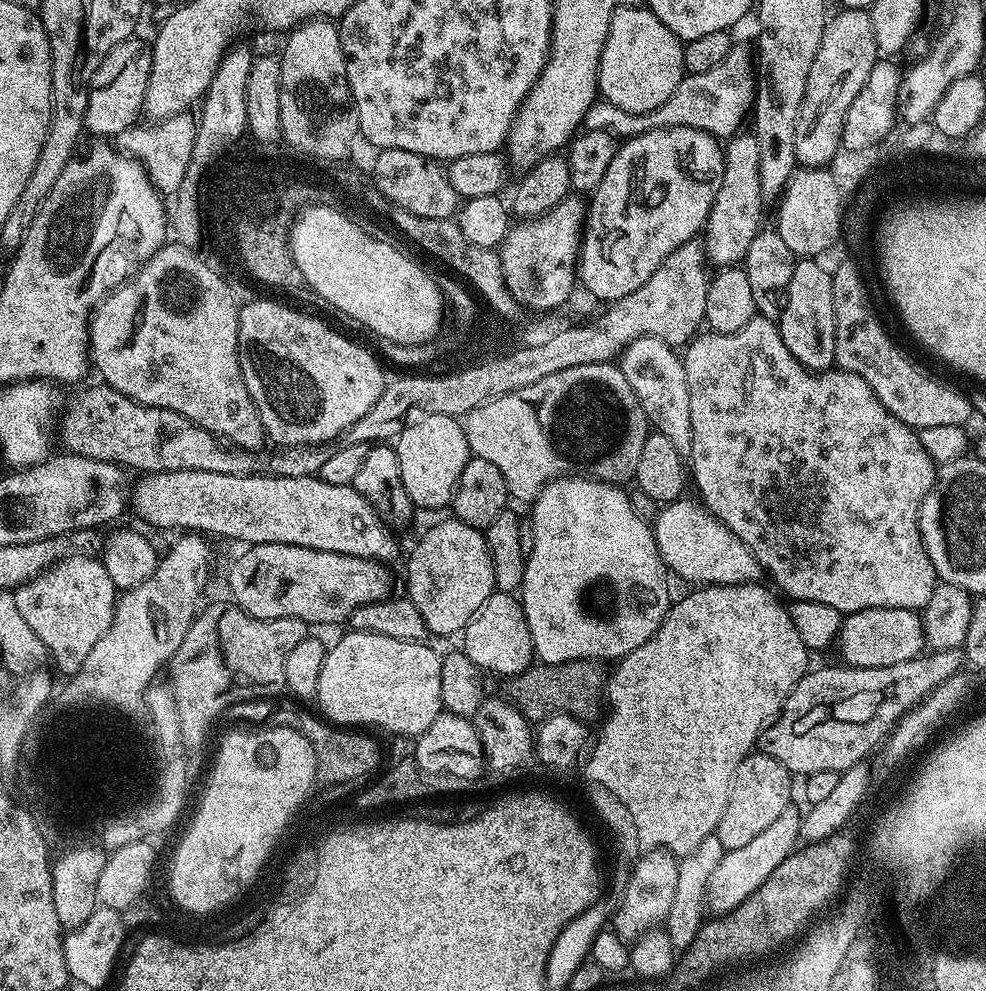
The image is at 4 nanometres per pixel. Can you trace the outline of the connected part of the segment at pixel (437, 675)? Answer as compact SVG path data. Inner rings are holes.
M351 630L345 632L345 636L342 637L333 648L331 645L324 653L322 672L318 674L318 690L314 697L315 703L320 703L321 710L319 709L319 711L336 726L364 726L360 724L377 724L378 727L385 728L386 731L393 732L396 736L415 738L423 734L430 726L430 722L434 722L434 718L439 716L442 711L440 701L440 695L442 694L441 653L436 653L435 650L431 648L431 643L421 642L419 640L406 642L398 638L386 638L386 634L370 634L369 632L353 632Z

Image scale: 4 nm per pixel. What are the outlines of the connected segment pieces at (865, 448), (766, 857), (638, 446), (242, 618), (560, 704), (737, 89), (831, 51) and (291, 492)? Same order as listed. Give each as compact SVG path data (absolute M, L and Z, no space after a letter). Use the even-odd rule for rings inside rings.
M759 314L746 322L742 330L734 330L734 334L701 331L688 341L683 349L682 359L686 382L690 386L691 483L692 480L696 483L701 496L699 499L704 507L713 512L747 546L766 576L773 580L771 583L785 597L792 596L793 601L809 600L822 606L834 606L834 610L841 614L867 608L922 610L926 602L930 602L930 594L934 594L938 581L934 566L926 554L926 546L920 540L920 507L936 482L938 465L932 461L930 454L926 454L917 429L906 426L898 418L891 416L886 406L878 402L874 390L870 390L868 383L858 378L858 374L839 370L811 372L809 368L802 366L802 362L798 362L798 358L794 358L794 354L786 350L786 342L782 342L777 321L767 320Z
M796 806L786 807L762 830L762 834L757 834L750 842L746 842L746 846L725 852L722 862L710 873L710 879L706 882L703 907L712 911L709 913L724 916L740 906L774 872L778 862L795 851L800 837L801 819L801 809L796 809Z
M612 362L607 364L579 364L578 366L570 366L566 370L558 370L556 374L550 374L525 388L515 389L512 392L502 393L500 396L485 400L483 404L479 404L476 408L465 413L462 416L462 423L469 453L478 458L486 458L486 462L498 466L502 478L506 478L509 497L513 501L528 500L527 502L535 501L536 495L549 481L565 474L575 473L577 470L583 470L587 475L598 480L604 480L607 484L620 486L625 483L623 480L631 481L638 470L638 457L642 455L642 445L646 442L650 431L646 414L642 414L642 406L638 406L638 398L634 394L634 390L630 390L630 382L626 382L626 374L622 374L622 370Z
M239 608L237 611L228 612L218 625L220 643L223 645L224 657L227 659L228 668L240 676L240 692L244 692L244 702L252 702L255 696L272 696L275 692L284 692L286 688L286 654L298 646L304 637L309 635L309 625L298 618L254 618Z
M567 660L561 664L536 662L525 672L507 677L508 692L506 691L506 696L512 701L512 705L530 722L539 722L548 716L553 716L555 712L565 712L579 720L591 722L596 716L596 711L599 708L601 711L602 701L606 696L606 672L600 668L603 667L595 660Z
M736 42L733 43L730 54L726 54L726 58L722 58L722 62L718 62L718 66L713 66L711 70L706 70L702 74L685 75L684 80L678 82L674 94L670 94L670 98L666 98L666 102L662 102L662 106L650 110L647 114L634 114L607 102L597 102L592 104L585 113L582 124L585 129L606 130L617 138L637 136L643 132L649 132L651 128L669 128L670 126L690 126L703 132L709 132L711 136L717 138L731 138L741 131L740 123L743 120L745 123L749 119L753 99L754 52L751 47L747 48L746 45Z
M841 7L837 16L829 15L824 25L818 54L810 65L810 78L806 78L806 94L798 110L796 123L796 158L805 168L831 165L836 152L841 151L840 135L846 122L846 110L862 90L870 70L876 65L878 49L874 38L871 11L863 8Z
M180 469L169 472L154 472L144 474L139 477L141 480L131 485L130 488L130 508L136 511L136 516L140 520L145 520L148 524L153 524L156 528L180 528L176 530L187 530L188 532L198 532L207 534L209 537L225 536L228 540L241 540L241 545L251 546L254 544L289 544L290 546L306 546L310 550L330 550L336 554L354 554L358 558L370 558L381 562L392 562L396 556L396 536L391 527L379 514L366 502L362 494L351 484L331 484L320 479L319 475L308 477L284 477L271 474L261 474L248 477L236 477L234 474L207 473L206 470Z

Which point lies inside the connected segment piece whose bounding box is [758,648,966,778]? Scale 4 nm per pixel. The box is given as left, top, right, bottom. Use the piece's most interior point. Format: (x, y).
(834, 716)

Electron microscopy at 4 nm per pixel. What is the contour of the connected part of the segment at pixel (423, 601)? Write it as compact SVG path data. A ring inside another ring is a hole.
M447 518L441 524L436 524L420 541L416 544L416 549L412 552L412 557L408 560L408 589L406 595L409 600L414 602L414 606L418 606L418 614L422 614L422 622L426 622L429 633L435 636L452 636L463 633L465 626L470 622L470 618L478 611L486 602L486 598L490 598L490 594L496 591L496 583L494 582L494 566L490 562L490 554L488 553L488 544L484 540L484 532L478 528L472 528L466 522L455 518Z

